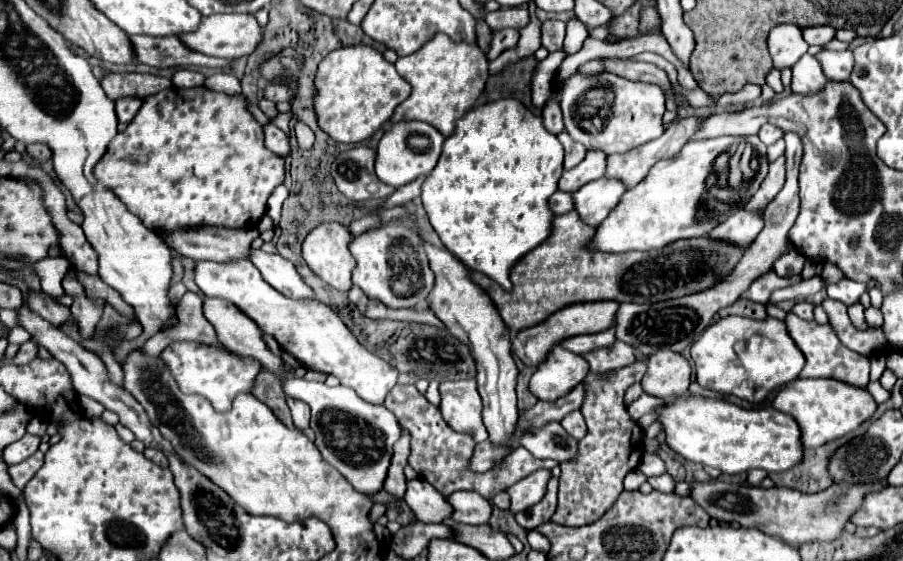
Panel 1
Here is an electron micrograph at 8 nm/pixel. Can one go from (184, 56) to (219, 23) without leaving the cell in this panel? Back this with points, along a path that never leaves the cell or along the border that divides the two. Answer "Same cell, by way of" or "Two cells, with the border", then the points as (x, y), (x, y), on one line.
Two cells, with the border (180, 36), (191, 49), (197, 50), (206, 56), (231, 61)

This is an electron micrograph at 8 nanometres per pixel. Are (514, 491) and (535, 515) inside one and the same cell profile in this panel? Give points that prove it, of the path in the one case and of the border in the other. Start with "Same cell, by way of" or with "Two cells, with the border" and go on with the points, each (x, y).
Two cells, with the border (515, 515), (518, 512), (524, 511), (527, 507), (537, 504), (544, 497), (547, 488), (547, 483), (549, 482), (549, 479), (551, 477)

